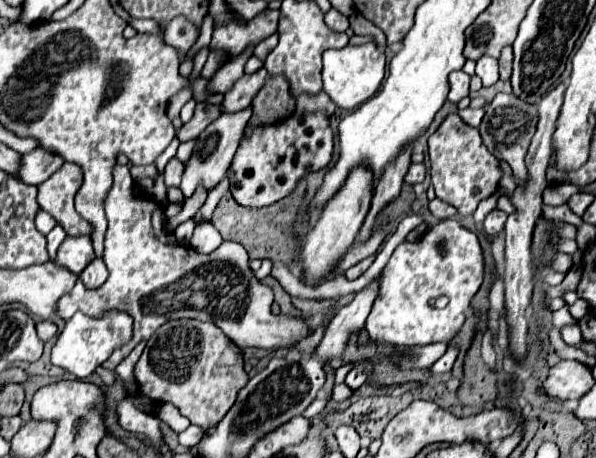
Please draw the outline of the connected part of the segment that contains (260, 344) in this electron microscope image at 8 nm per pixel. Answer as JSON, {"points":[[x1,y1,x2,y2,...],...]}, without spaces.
{"points":[[116,164,112,178,112,188,104,198,108,218,104,262,110,276,98,290,86,290,78,280,72,292,64,294,56,304,60,320,70,320,74,312,100,318,108,310,124,310,134,320,134,346,174,318,214,322,242,350,276,350,306,338,305,319,270,312,270,288,256,280,248,268,248,254,238,242,226,240,212,254,198,254,190,246,180,246,174,234,166,232,164,208,158,202,148,202,146,196,132,194,134,182,128,166]]}

